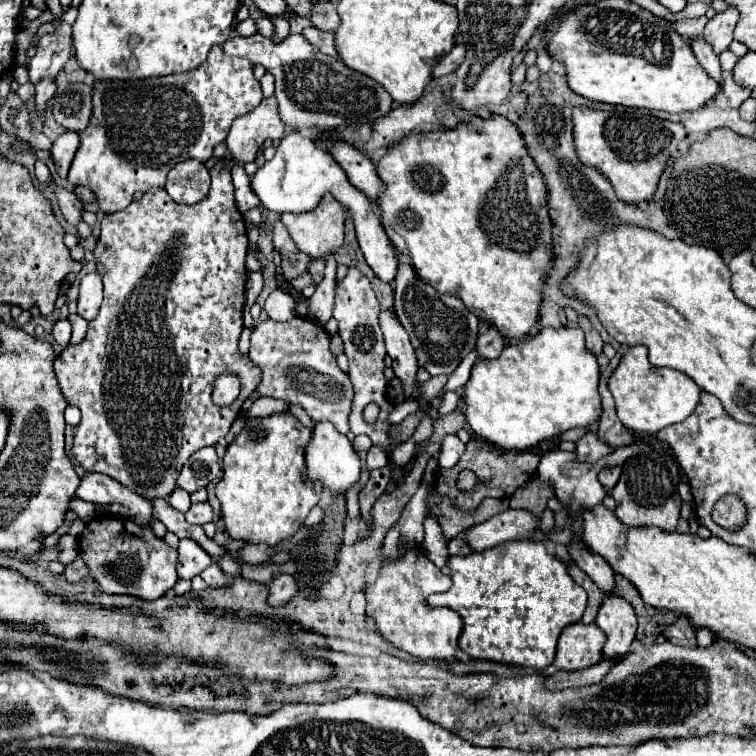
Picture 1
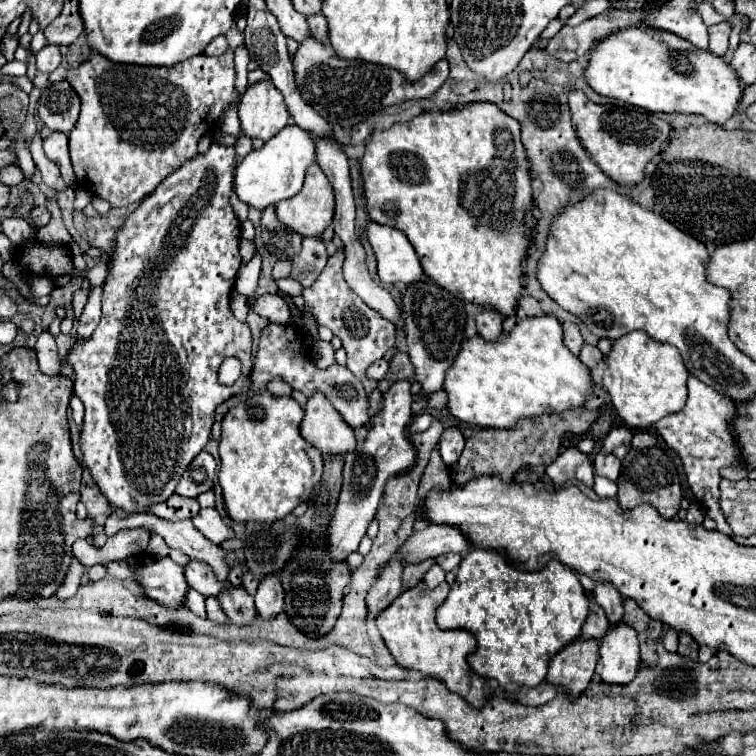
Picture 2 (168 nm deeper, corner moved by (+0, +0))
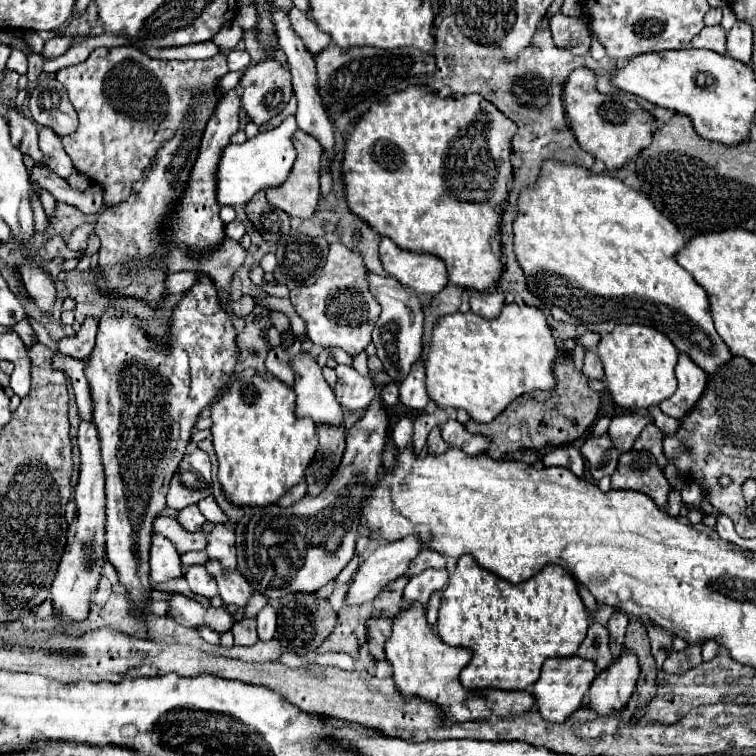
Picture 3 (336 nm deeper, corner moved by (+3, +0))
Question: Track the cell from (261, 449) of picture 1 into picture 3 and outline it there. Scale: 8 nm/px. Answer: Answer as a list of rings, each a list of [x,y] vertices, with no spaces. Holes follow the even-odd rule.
[[[245,369],[233,377],[221,399],[211,409],[211,435],[213,447],[219,459],[219,483],[223,485],[225,497],[235,507],[261,507],[277,503],[289,489],[305,479],[305,469],[317,451],[317,425],[311,419],[295,417],[295,393],[285,383],[275,379],[271,373],[257,373]]]

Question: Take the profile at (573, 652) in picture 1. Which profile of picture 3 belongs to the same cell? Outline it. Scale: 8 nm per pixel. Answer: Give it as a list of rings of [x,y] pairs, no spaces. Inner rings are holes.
[[[575,655],[573,657],[547,659],[543,669],[541,669],[541,677],[533,687],[533,697],[535,697],[535,705],[537,705],[539,713],[547,721],[555,721],[555,723],[565,721],[575,709],[581,707],[583,695],[589,689],[595,675],[597,675],[597,671],[593,669],[593,661],[585,661],[585,659],[575,657]]]

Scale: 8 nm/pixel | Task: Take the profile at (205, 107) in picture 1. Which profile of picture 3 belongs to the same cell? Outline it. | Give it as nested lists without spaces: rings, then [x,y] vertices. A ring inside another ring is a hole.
[[[129,45],[111,49],[99,47],[83,63],[59,69],[57,81],[65,85],[69,99],[79,113],[77,131],[63,137],[65,153],[71,157],[75,171],[87,175],[95,185],[103,189],[103,203],[107,207],[119,205],[121,201],[129,199],[133,181],[139,181],[145,175],[145,169],[149,169],[149,165],[153,163],[157,149],[161,149],[161,145],[169,141],[169,137],[173,137],[173,133],[183,125],[185,115],[197,99],[211,91],[217,91],[223,75],[227,73],[227,57],[223,51],[203,61],[163,61],[151,59],[149,55]]]

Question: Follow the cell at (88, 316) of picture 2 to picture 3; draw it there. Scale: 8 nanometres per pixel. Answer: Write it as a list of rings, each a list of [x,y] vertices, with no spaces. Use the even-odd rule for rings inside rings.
[[[87,317],[77,335],[63,337],[57,341],[57,349],[63,355],[71,355],[71,357],[85,361],[89,357],[91,349],[95,347],[95,335],[97,335],[97,319]]]

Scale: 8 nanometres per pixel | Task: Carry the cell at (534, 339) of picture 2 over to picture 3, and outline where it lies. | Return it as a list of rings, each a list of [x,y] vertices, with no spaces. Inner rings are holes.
[[[513,303],[513,305],[505,305],[503,307],[503,311],[501,311],[501,315],[495,319],[495,321],[485,321],[485,319],[481,319],[479,315],[475,315],[475,313],[455,313],[455,315],[443,315],[443,317],[439,317],[439,321],[435,323],[435,327],[433,327],[433,335],[431,335],[431,343],[429,343],[429,351],[427,351],[427,355],[425,355],[425,371],[427,371],[427,393],[429,393],[429,397],[441,407],[441,409],[465,409],[469,415],[471,415],[471,419],[475,419],[477,423],[489,423],[489,421],[493,421],[497,415],[501,415],[503,413],[503,409],[511,403],[511,401],[515,401],[517,397],[521,397],[521,395],[525,395],[525,393],[533,393],[533,391],[551,391],[553,387],[555,387],[555,375],[553,375],[553,365],[555,365],[555,359],[557,359],[557,353],[559,353],[559,347],[557,347],[557,343],[555,343],[555,339],[553,339],[553,335],[551,335],[551,329],[549,329],[549,325],[547,325],[547,317],[545,317],[545,313],[541,311],[541,309],[537,309],[537,307],[529,307],[529,305],[523,305],[523,307],[519,307],[517,303]]]

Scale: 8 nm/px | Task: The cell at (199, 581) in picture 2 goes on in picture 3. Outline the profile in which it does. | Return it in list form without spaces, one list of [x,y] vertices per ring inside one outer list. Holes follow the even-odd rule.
[[[191,565],[185,569],[185,579],[191,587],[191,591],[195,595],[203,595],[207,599],[215,597],[217,595],[217,585],[215,581],[211,579],[211,575],[207,573],[207,569],[203,569],[201,565]]]

